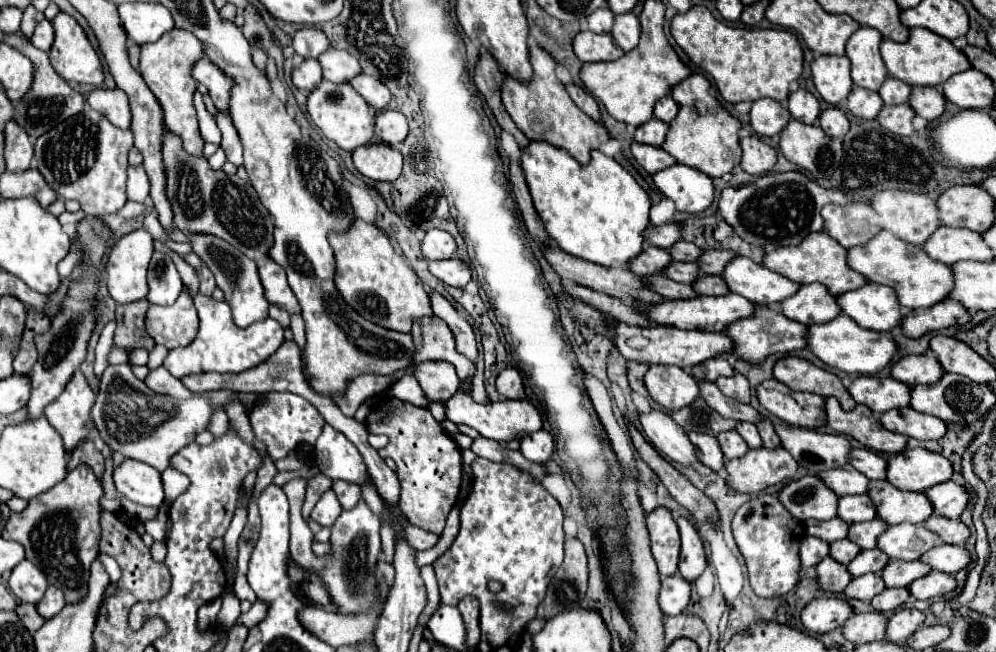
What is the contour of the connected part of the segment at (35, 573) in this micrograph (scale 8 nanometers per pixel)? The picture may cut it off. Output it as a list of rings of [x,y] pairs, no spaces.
[[[29,560],[19,562],[19,566],[15,566],[9,578],[11,592],[17,596],[19,602],[27,602],[27,604],[37,604],[43,598],[47,586],[49,582],[43,576],[43,572]]]

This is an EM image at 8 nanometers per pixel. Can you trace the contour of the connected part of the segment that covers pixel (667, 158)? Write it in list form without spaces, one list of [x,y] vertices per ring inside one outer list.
[[[633,142],[631,144],[631,154],[635,156],[635,160],[649,174],[655,174],[655,172],[659,172],[659,170],[675,164],[675,158],[671,158],[671,154],[667,154],[663,148],[655,148],[655,146],[649,146],[649,144]]]

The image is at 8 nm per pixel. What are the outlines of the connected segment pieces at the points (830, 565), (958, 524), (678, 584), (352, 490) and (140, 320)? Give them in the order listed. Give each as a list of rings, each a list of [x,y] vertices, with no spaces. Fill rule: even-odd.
[[[823,558],[817,566],[817,582],[819,588],[825,592],[843,592],[845,586],[851,582],[851,574],[847,574],[847,568],[833,558]]]
[[[939,514],[929,516],[929,518],[923,522],[923,526],[925,526],[927,530],[935,532],[935,534],[941,538],[941,542],[945,542],[945,544],[963,546],[965,540],[967,540],[969,534],[971,534],[969,528],[967,528],[961,520],[951,522],[949,518],[939,518]]]
[[[679,572],[673,576],[665,578],[661,582],[661,592],[659,592],[659,606],[663,614],[667,616],[677,616],[685,606],[689,606],[691,598],[691,584],[681,578]]]
[[[333,482],[333,492],[337,494],[343,510],[351,510],[361,498],[359,486],[347,486],[347,482]]]
[[[143,298],[139,302],[117,306],[117,330],[115,330],[115,346],[135,350],[145,348],[147,352],[153,350],[155,340],[149,338],[145,330],[145,312],[149,302]]]

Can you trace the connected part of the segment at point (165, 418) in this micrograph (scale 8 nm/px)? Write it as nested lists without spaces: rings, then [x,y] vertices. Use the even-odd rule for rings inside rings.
[[[127,364],[107,366],[101,382],[91,418],[99,430],[99,436],[113,452],[121,452],[125,458],[145,462],[163,472],[173,454],[195,440],[195,434],[207,428],[209,416],[219,406],[211,406],[205,398],[177,400],[171,396],[151,392],[141,380],[135,378]]]

